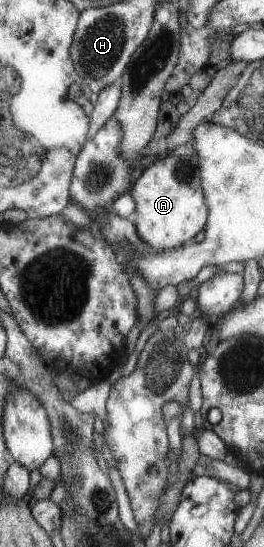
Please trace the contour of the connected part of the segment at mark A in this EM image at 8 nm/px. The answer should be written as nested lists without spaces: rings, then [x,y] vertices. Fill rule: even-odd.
[[[187,141],[154,160],[133,180],[129,192],[135,208],[130,217],[136,234],[153,252],[181,246],[205,227],[209,209],[199,176],[198,156]]]

